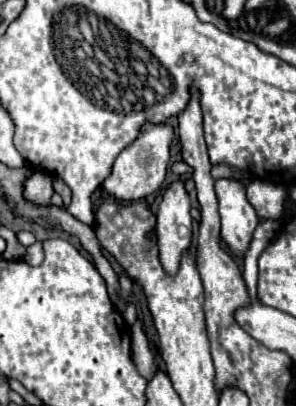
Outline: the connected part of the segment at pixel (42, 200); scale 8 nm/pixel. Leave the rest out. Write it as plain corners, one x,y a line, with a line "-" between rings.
34,171
28,181
24,181
24,199
36,207
50,207
52,205
52,177
46,171

